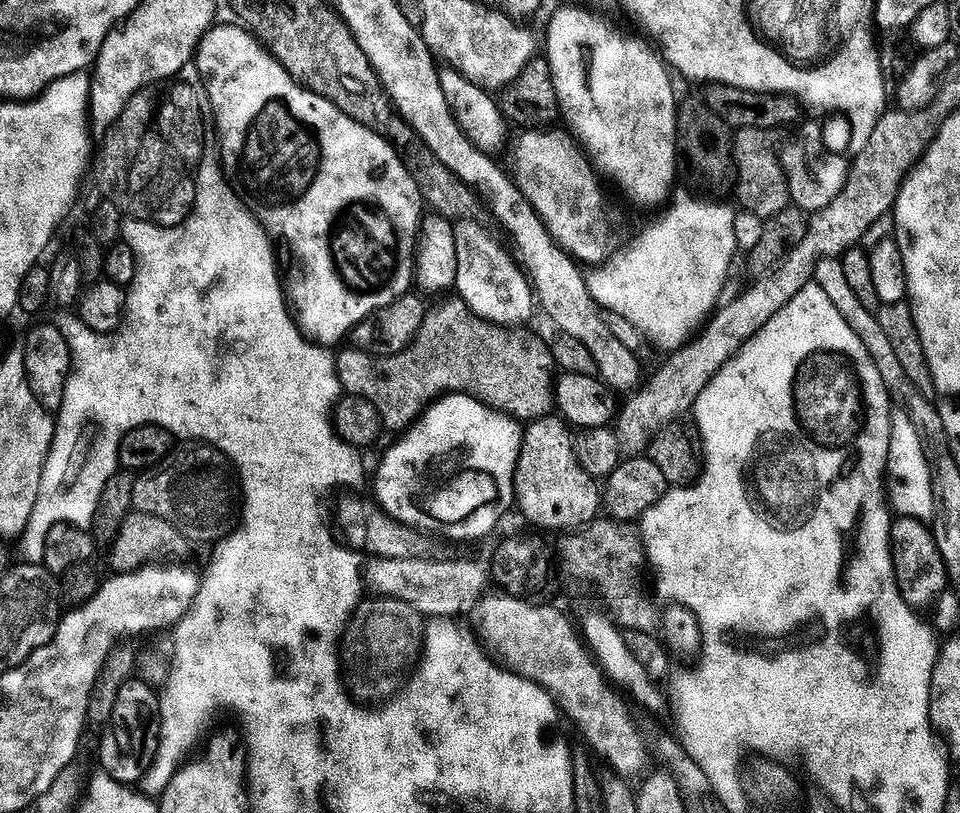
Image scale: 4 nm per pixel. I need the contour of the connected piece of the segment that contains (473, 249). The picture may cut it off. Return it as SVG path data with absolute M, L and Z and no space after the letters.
M460 218L455 221L457 246L457 278L454 285L459 299L476 315L492 324L524 326L532 316L534 289L521 265L476 220Z

